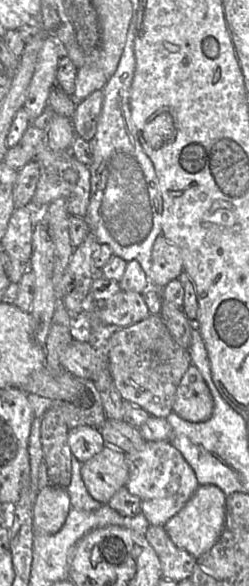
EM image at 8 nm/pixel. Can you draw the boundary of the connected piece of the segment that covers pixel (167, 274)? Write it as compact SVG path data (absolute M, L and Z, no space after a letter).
M159 235L154 242L151 260L152 266L148 278L152 288L162 289L183 272L180 249L163 235Z

